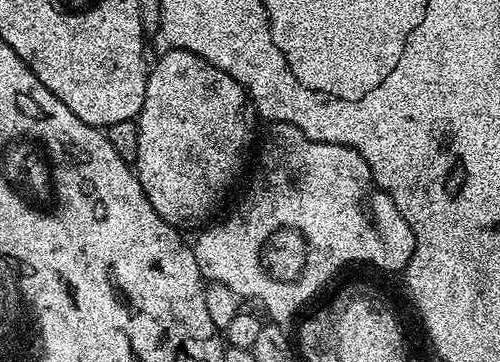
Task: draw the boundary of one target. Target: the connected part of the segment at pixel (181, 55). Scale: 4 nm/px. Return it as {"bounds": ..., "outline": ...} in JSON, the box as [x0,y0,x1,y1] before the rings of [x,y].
{"bounds":[134,48,254,228],"outline":[[[171,48],[165,49],[165,51],[165,54],[157,62],[155,59],[151,63],[148,71],[148,83],[146,84],[146,100],[140,109],[140,117],[135,119],[138,124],[138,156],[134,163],[134,169],[137,180],[140,181],[142,188],[146,192],[146,200],[150,200],[150,204],[154,204],[154,212],[158,212],[158,216],[162,216],[162,220],[166,220],[170,225],[184,228],[187,222],[202,221],[219,204],[220,197],[231,188],[232,181],[239,176],[240,169],[244,166],[244,157],[247,156],[248,149],[252,146],[254,107],[248,97],[248,93],[238,84],[238,80],[226,76],[226,72],[214,68],[206,60],[202,60],[202,56],[198,56],[194,52]]]}

